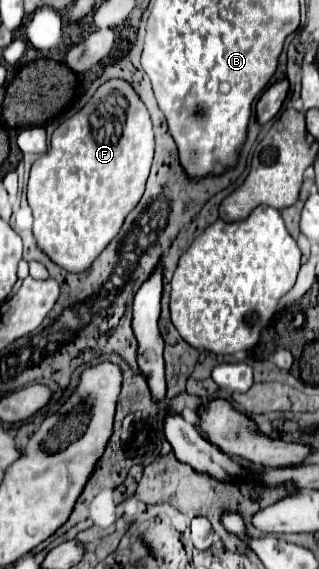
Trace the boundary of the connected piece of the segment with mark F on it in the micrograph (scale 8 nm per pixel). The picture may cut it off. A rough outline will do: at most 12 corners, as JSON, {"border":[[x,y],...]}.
{"border":[[105,82],[33,162],[39,250],[85,272],[141,200],[153,130]]}

